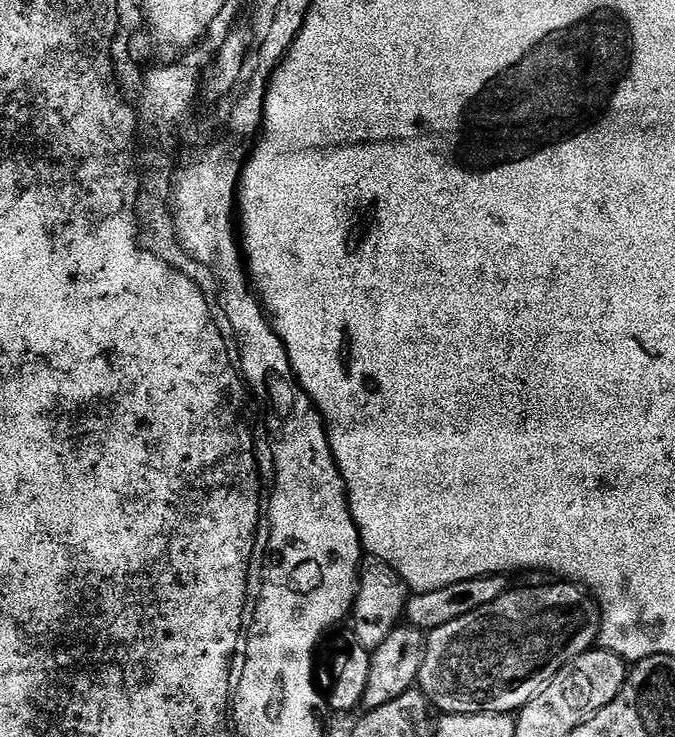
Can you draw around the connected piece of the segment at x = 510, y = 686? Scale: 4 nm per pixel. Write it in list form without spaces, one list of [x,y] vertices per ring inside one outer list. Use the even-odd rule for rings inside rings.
[[[571,582],[552,583],[556,584],[544,584],[541,588],[513,587],[506,594],[502,594],[502,598],[498,598],[498,602],[490,602],[490,606],[482,606],[482,610],[474,610],[474,614],[454,618],[454,622],[446,622],[446,626],[438,626],[432,632],[427,633],[424,661],[422,662],[418,687],[420,691],[427,694],[428,701],[432,704],[433,709],[450,716],[473,716],[483,712],[515,713],[523,708],[525,704],[529,704],[555,678],[558,670],[562,670],[567,664],[574,662],[574,658],[591,652],[593,648],[597,647],[600,639],[600,621],[602,619],[600,605],[592,599],[591,595],[581,585]]]

